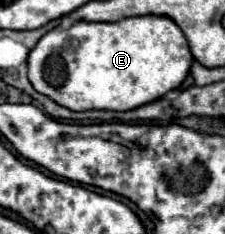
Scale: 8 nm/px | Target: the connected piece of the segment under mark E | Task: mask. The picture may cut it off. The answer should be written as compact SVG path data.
M133 16L119 22L75 22L69 30L47 32L29 54L33 88L69 110L133 110L179 88L189 74L193 54L181 28L167 16Z

